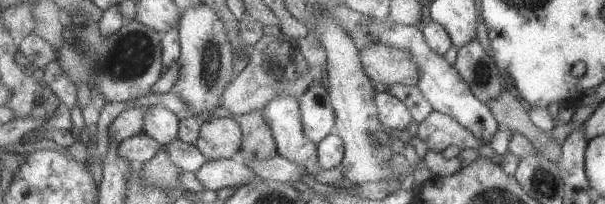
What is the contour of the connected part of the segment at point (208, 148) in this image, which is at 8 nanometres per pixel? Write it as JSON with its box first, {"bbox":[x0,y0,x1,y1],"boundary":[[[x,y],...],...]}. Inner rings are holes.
{"bbox":[197,117,243,159],"boundary":[[[218,117],[200,124],[197,145],[209,159],[239,158],[242,152],[243,128],[236,117]]]}

